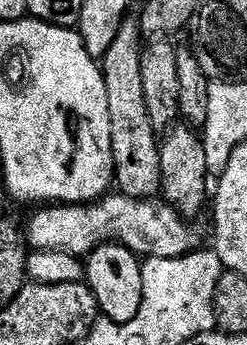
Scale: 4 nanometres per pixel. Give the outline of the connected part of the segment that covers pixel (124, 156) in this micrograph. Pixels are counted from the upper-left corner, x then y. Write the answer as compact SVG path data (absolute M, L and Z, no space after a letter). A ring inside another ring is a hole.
M124 20L117 37L101 58L105 79L105 95L109 95L109 131L115 160L114 184L126 197L151 199L161 189L160 138L149 123L149 107L145 107L145 90L141 84L141 59L145 41L138 20Z

